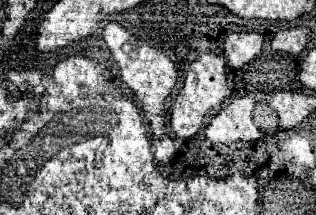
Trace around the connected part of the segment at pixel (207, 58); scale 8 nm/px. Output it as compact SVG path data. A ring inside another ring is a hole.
M203 52L193 60L187 68L183 86L179 88L177 96L171 104L171 128L179 138L191 138L203 124L207 112L217 108L227 96L227 72L225 72L225 58L217 54Z

